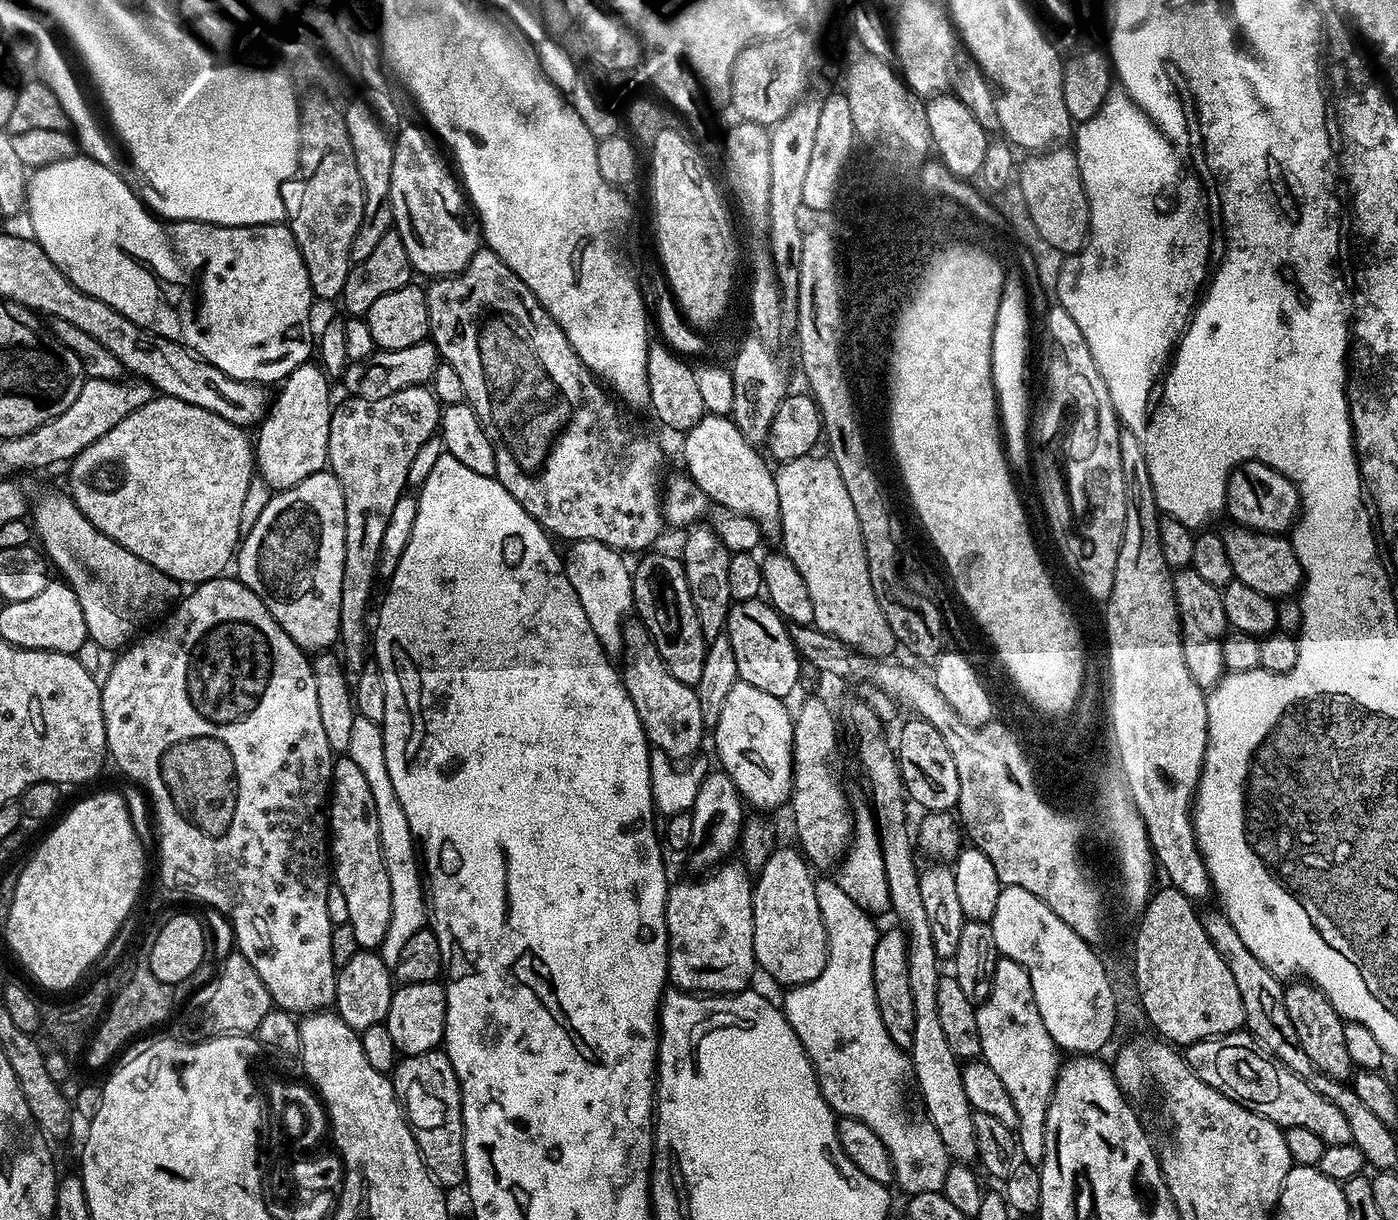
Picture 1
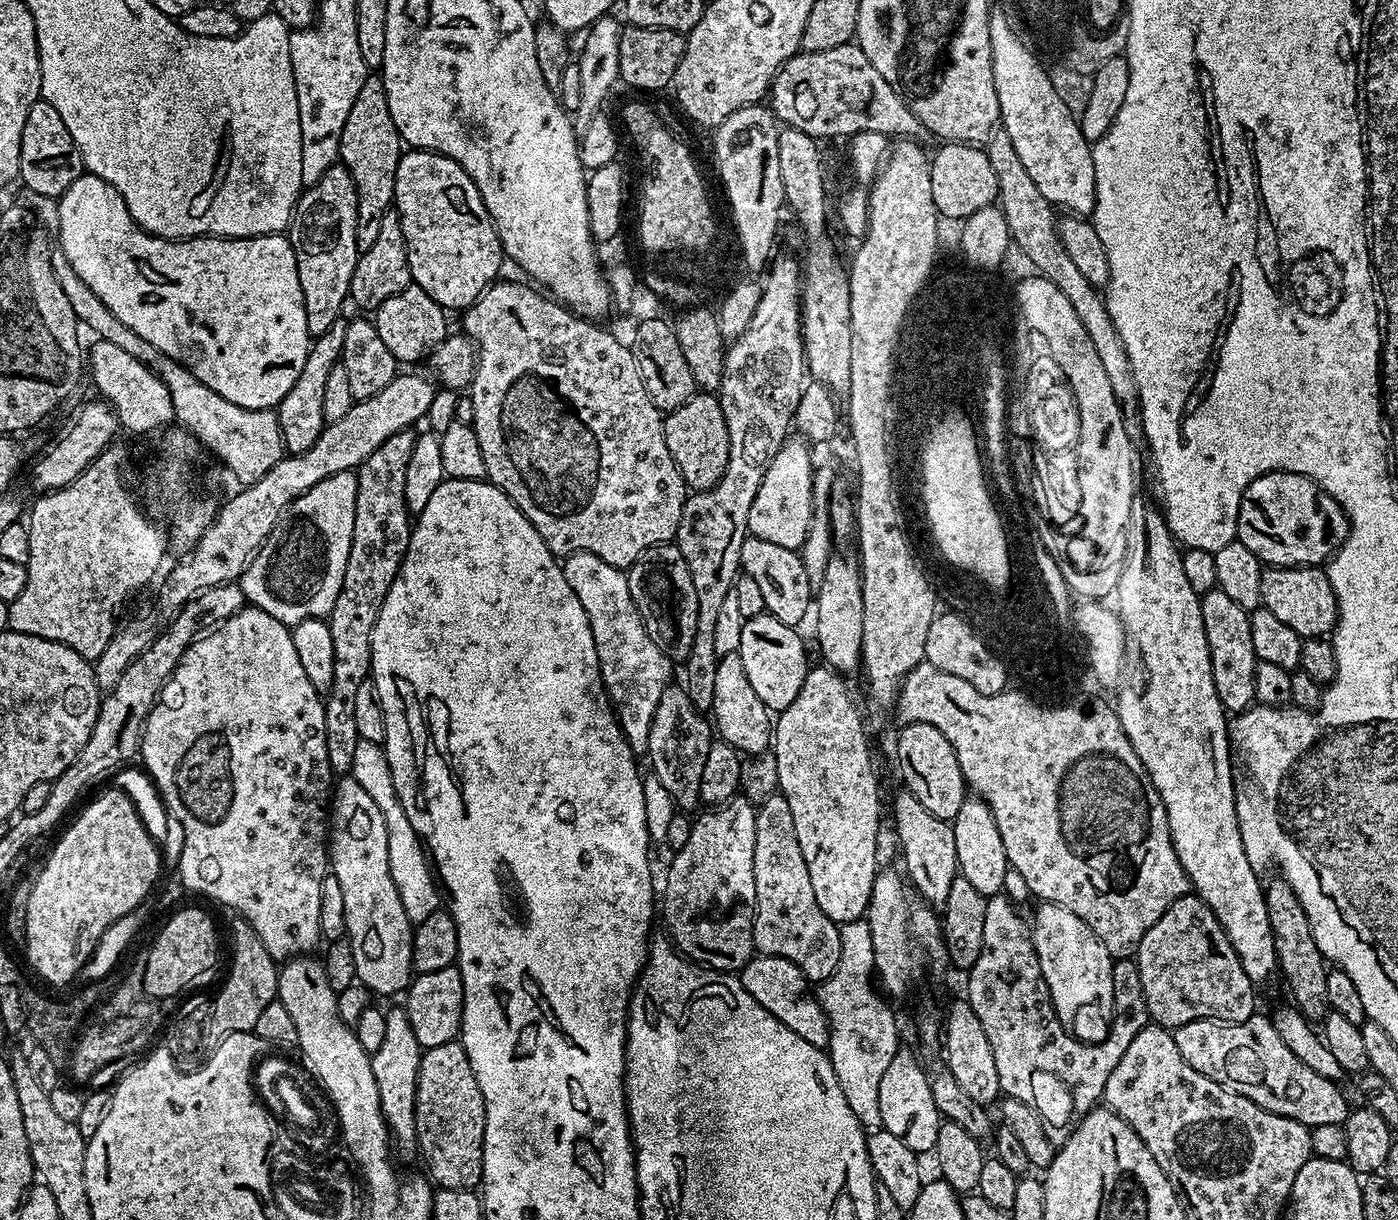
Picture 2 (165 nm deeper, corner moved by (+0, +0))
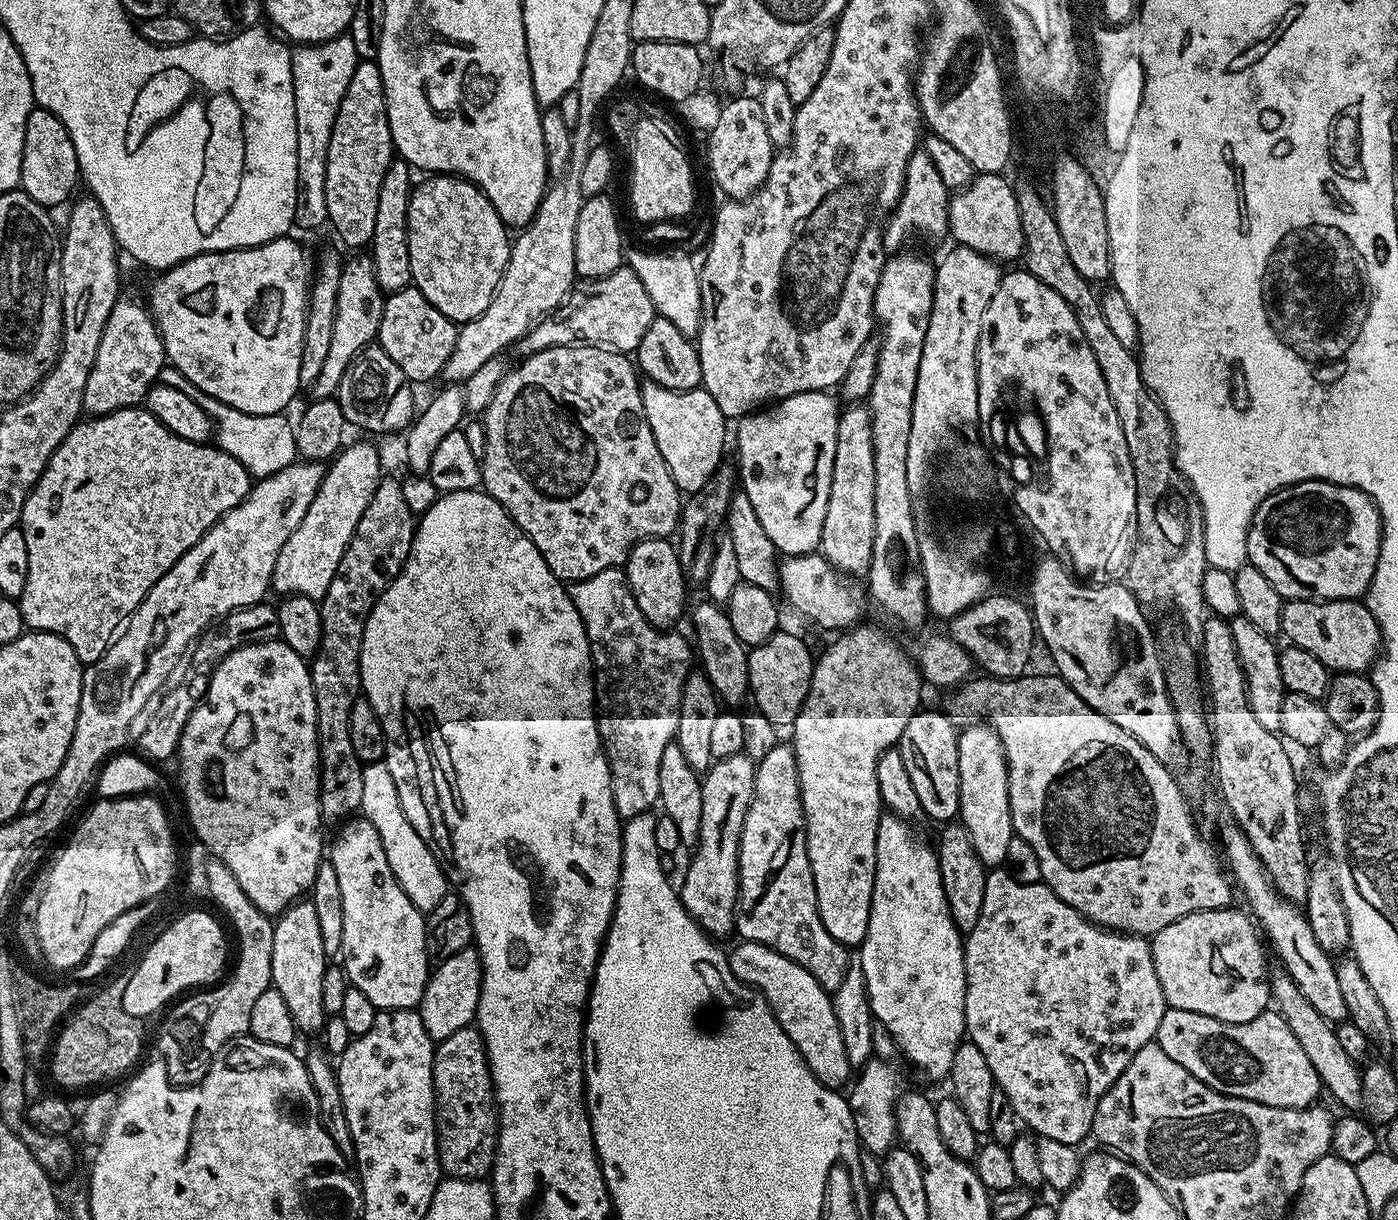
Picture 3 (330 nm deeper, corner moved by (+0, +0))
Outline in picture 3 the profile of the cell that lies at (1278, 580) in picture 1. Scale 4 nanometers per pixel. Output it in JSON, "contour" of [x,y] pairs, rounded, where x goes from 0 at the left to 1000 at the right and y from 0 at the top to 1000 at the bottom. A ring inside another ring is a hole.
{"contour":[[[919,492],[916,517],[922,529],[940,536],[954,552],[978,552],[989,531],[984,505],[973,492]]]}

